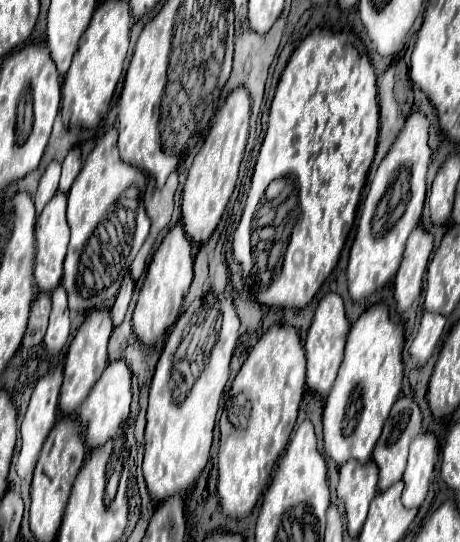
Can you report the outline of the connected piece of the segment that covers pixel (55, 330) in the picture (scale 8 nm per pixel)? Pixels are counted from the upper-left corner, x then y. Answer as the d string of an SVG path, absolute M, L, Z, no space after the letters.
M60 284L52 290L52 314L50 314L50 324L44 336L44 346L50 356L56 356L62 350L62 346L68 340L68 334L70 334L68 302L66 302L66 290Z

